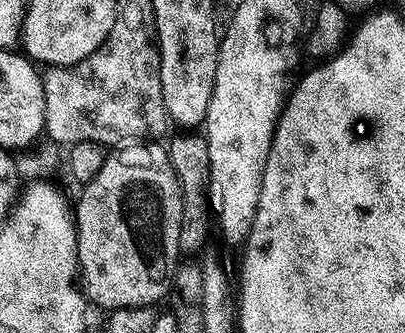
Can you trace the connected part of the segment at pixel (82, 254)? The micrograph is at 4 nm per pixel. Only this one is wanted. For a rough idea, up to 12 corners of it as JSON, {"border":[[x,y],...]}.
{"border":[[153,140],[106,153],[75,202],[79,286],[156,307],[183,200]]}

